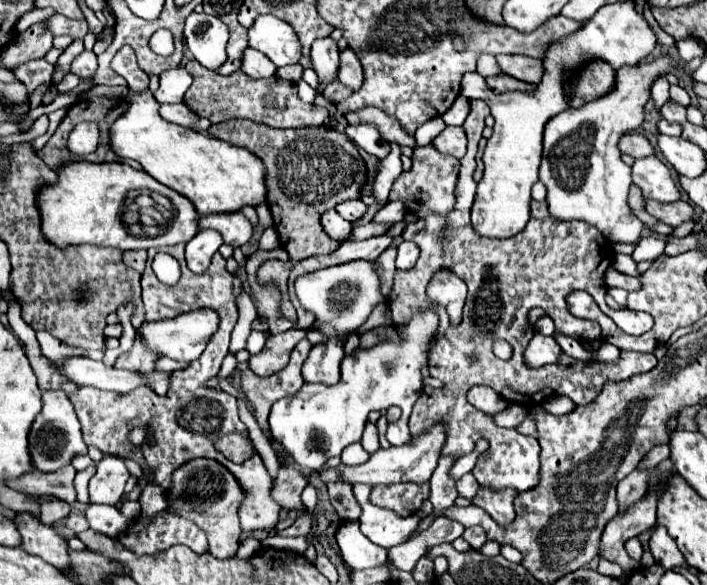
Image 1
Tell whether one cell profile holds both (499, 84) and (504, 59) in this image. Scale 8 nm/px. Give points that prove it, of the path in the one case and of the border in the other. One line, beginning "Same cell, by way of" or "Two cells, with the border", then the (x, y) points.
Two cells, with the border (502, 73), (508, 74), (513, 78), (518, 78), (520, 81), (525, 81), (534, 85)

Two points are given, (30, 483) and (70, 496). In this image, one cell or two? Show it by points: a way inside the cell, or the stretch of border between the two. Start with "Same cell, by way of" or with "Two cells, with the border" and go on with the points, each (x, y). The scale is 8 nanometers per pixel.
Same cell, by way of (50, 488)

